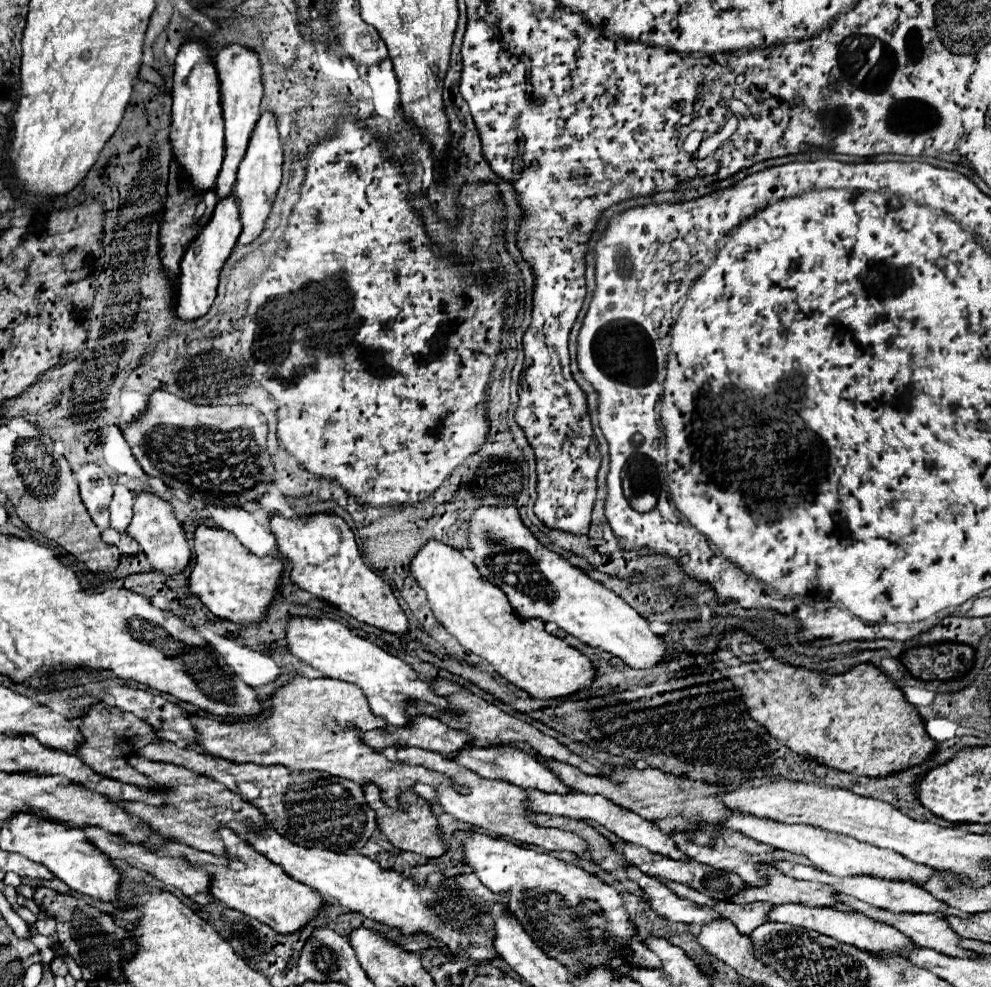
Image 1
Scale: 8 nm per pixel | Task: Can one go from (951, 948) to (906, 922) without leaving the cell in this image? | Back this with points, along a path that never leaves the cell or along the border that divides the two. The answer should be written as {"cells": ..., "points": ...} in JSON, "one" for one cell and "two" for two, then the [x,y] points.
{"cells":"one","points":[[933,933]]}

